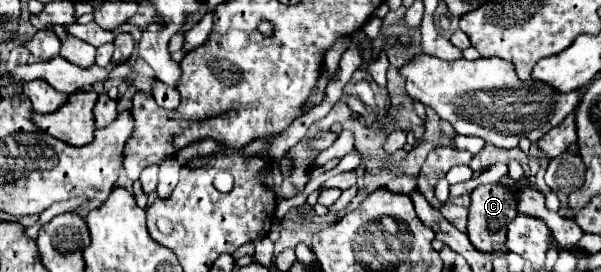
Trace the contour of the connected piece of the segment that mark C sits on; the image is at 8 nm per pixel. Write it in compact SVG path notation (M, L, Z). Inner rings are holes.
M502 184L480 186L472 192L468 214L468 238L480 252L506 252L506 226L516 216L516 190Z

